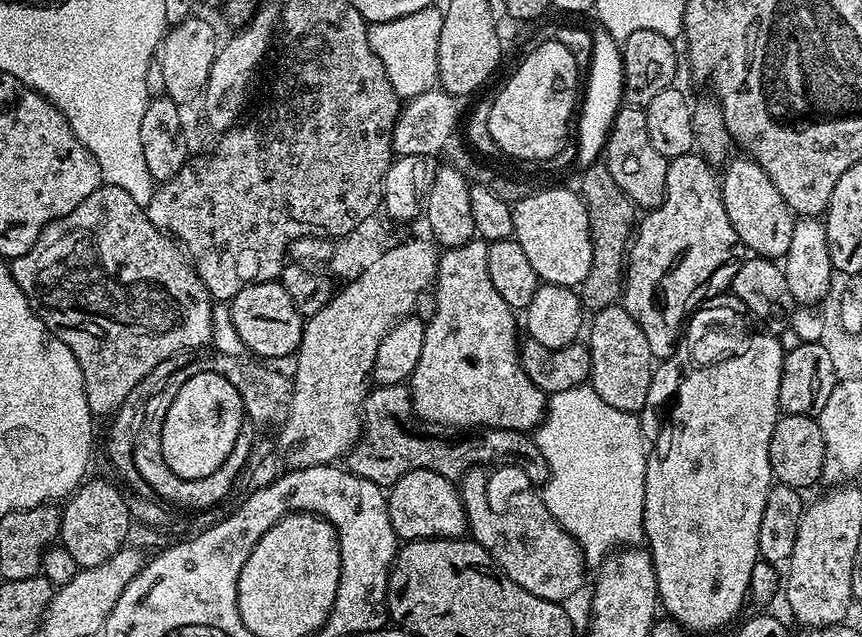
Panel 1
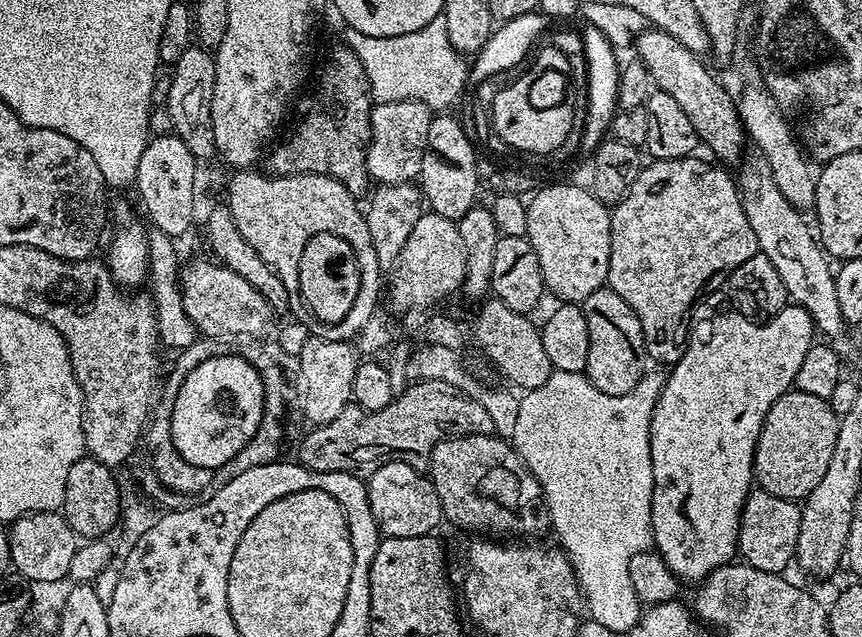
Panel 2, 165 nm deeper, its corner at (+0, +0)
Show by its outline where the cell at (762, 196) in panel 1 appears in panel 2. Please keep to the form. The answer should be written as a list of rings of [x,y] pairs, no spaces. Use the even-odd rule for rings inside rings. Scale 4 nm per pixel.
[[[649,27],[641,32],[634,41],[635,48],[635,55],[650,70],[653,85],[659,91],[670,94],[670,98],[674,98],[674,102],[678,102],[678,106],[686,110],[686,118],[690,118],[703,147],[705,144],[717,156],[717,161],[728,166],[732,166],[732,163],[735,165],[744,152],[746,131],[743,122],[740,121],[733,93],[731,96],[712,77],[711,70],[700,61],[703,59],[697,53],[686,50],[686,46],[678,42],[678,38],[666,34],[660,28]]]

